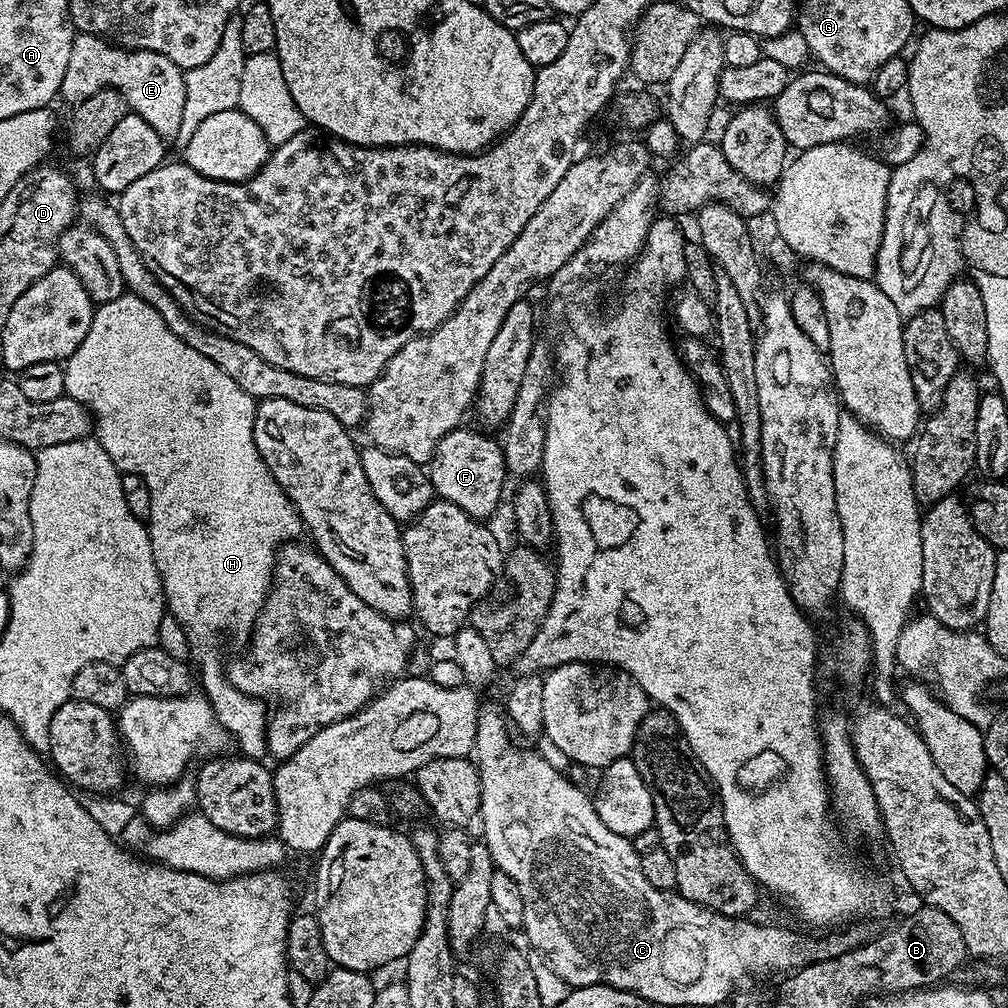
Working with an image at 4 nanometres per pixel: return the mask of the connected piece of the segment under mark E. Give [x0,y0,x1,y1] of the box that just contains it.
[61,33,185,141]

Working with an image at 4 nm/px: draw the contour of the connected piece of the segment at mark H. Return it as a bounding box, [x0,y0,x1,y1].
[63,294,302,758]

